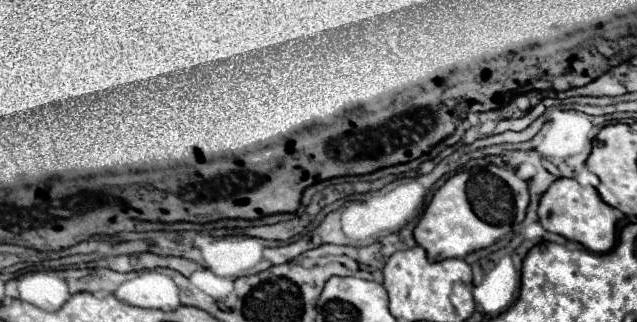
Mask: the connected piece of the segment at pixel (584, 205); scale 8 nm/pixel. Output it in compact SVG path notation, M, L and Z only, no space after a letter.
M559 178L543 194L539 204L539 224L553 234L565 236L583 244L591 252L609 252L615 244L615 214L609 204L605 204L593 186L581 186L573 178Z

